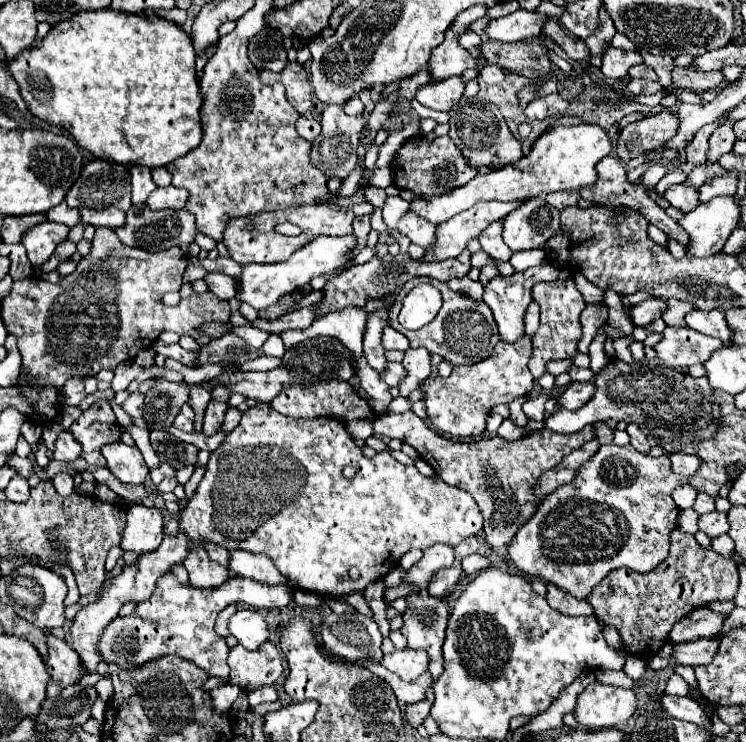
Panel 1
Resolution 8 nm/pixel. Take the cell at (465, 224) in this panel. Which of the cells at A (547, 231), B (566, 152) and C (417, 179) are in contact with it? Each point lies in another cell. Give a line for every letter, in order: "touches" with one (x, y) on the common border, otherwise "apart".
A: touches (511, 211)
B: touches (477, 203)
C: apart

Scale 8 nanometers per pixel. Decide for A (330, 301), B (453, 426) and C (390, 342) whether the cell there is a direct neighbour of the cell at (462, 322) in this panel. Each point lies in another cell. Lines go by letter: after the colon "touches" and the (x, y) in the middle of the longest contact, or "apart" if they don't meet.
A: touches (418, 276)
B: touches (480, 360)
C: touches (401, 333)

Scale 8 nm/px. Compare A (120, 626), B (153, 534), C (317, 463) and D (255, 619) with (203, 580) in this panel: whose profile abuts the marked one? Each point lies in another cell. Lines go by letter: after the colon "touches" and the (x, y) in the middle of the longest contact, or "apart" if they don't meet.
A: touches (210, 587)
B: apart
C: touches (186, 556)
D: apart

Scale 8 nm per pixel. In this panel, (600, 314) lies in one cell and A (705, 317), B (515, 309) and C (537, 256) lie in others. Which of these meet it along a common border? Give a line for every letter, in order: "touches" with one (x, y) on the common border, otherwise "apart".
A: apart
B: apart
C: apart

